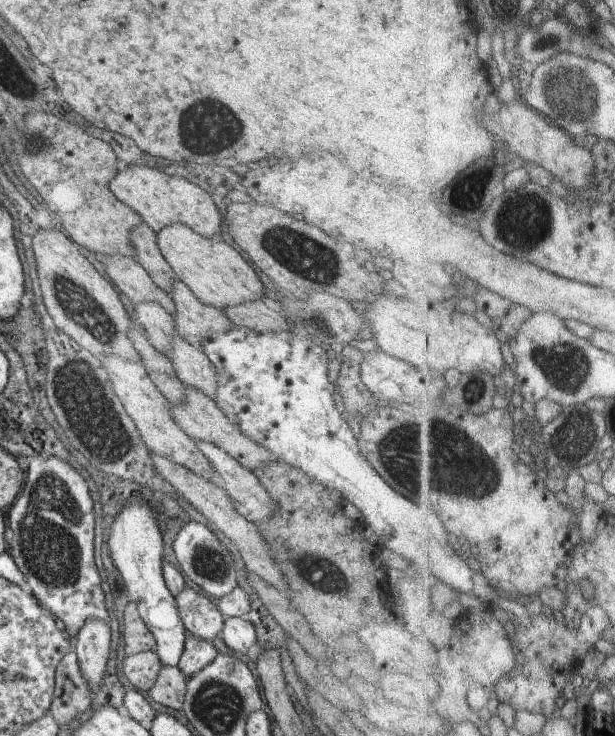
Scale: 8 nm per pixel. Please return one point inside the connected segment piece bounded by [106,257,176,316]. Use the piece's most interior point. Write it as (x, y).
(127, 273)

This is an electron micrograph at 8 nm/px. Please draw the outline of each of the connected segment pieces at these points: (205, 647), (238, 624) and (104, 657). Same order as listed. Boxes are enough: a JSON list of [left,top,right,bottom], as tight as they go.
[[177,633,218,679],[221,617,257,654],[76,620,110,690]]

